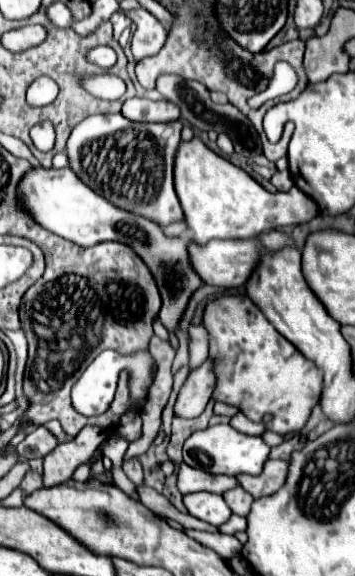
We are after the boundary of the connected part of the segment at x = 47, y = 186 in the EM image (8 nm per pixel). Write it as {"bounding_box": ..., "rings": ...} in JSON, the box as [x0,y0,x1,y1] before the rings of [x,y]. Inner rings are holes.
{"bounding_box":[17,167,201,331],"rings":[[[33,167],[25,175],[25,181],[19,183],[17,203],[43,229],[71,243],[77,243],[81,247],[91,247],[103,241],[119,241],[119,243],[129,245],[145,261],[145,265],[151,269],[159,285],[159,291],[163,297],[159,317],[163,325],[169,331],[177,329],[177,323],[187,307],[191,293],[201,285],[201,279],[191,269],[187,243],[183,239],[165,237],[163,229],[157,223],[111,205],[101,195],[91,191],[85,183],[81,183],[81,179],[75,177],[75,173],[69,167],[63,167],[63,169]]]}

